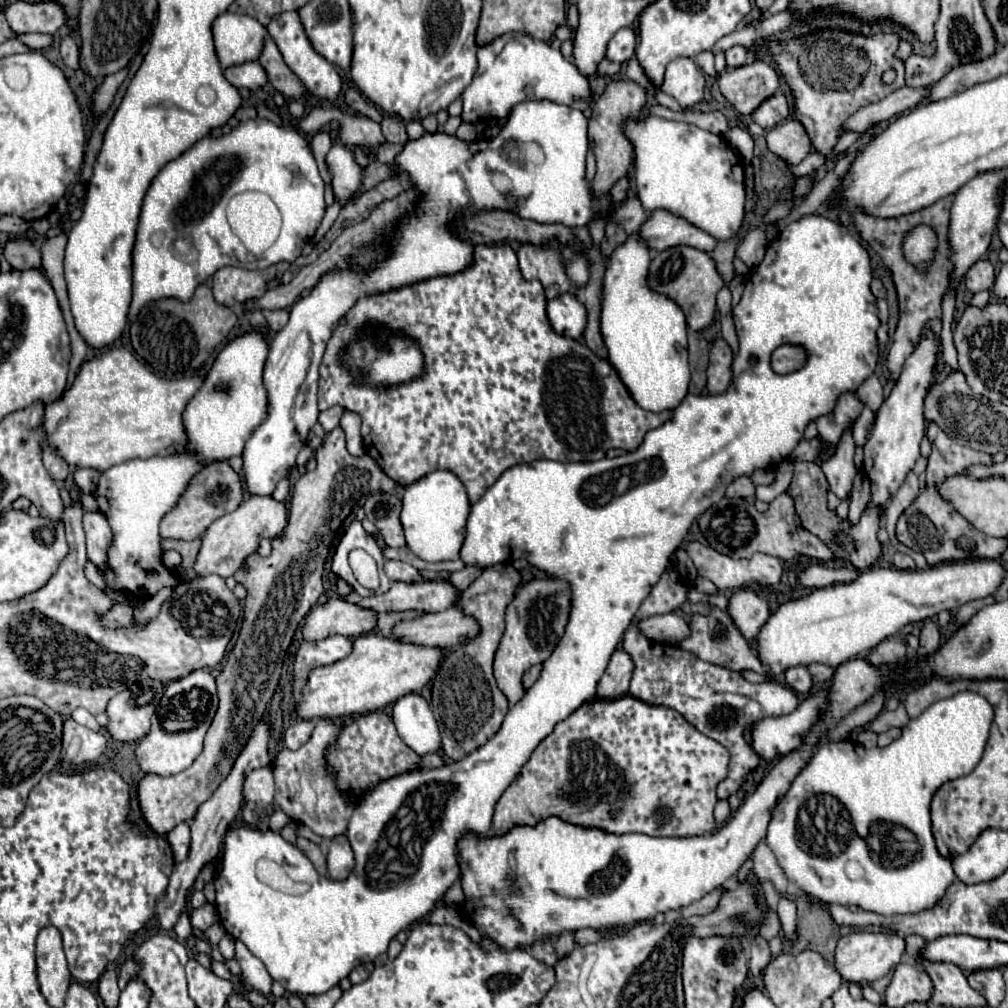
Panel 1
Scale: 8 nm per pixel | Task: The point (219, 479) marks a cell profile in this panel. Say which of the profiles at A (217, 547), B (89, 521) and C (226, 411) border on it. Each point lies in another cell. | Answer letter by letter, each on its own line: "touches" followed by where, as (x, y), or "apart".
A: touches (223, 515)
B: apart
C: touches (183, 494)

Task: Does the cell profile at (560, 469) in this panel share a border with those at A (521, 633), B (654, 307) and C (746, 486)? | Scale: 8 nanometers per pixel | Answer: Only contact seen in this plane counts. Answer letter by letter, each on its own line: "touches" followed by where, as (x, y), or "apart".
A: touches (569, 609)
B: touches (681, 401)
C: touches (733, 479)

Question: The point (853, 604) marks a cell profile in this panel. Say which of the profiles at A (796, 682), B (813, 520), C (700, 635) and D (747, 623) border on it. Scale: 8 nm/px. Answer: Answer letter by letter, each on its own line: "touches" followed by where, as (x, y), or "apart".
A: touches (795, 666)
B: touches (868, 568)
C: touches (758, 658)
D: touches (760, 628)

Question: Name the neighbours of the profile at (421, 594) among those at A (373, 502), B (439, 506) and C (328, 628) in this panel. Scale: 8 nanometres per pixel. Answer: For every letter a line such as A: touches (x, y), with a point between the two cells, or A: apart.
A: apart
B: apart
C: touches (360, 603)

